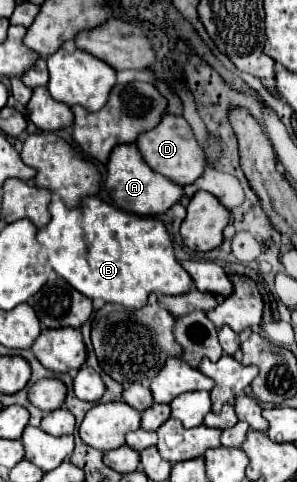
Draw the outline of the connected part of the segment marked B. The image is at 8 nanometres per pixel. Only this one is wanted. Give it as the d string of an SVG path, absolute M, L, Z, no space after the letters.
M59 196L49 204L51 222L39 230L37 238L45 244L51 268L81 294L127 308L147 304L151 292L185 294L193 280L177 262L173 240L159 218L127 214L109 202L89 196L81 208L67 208Z

